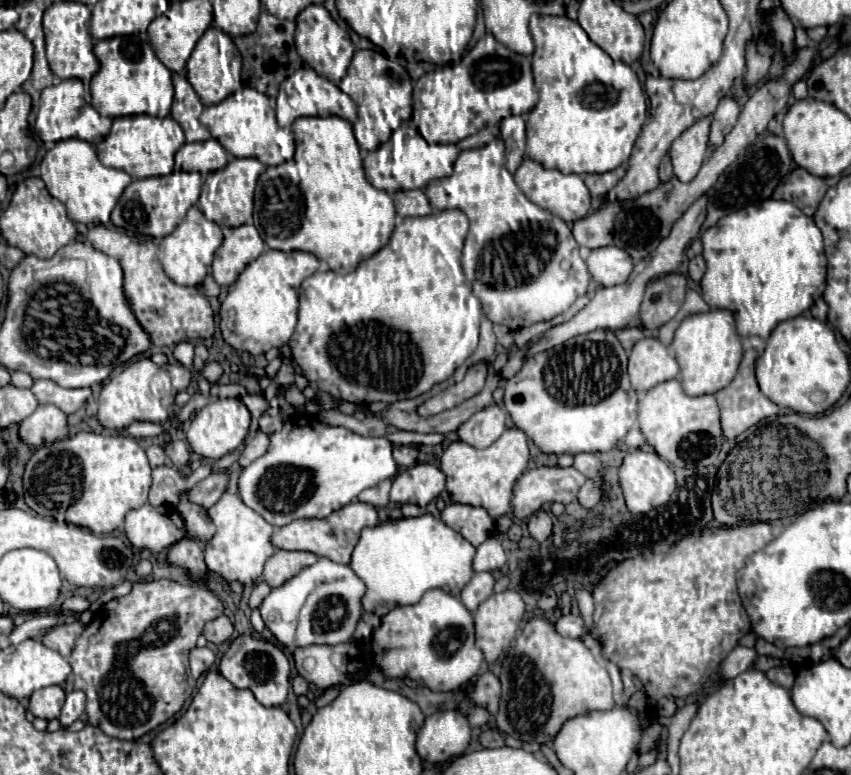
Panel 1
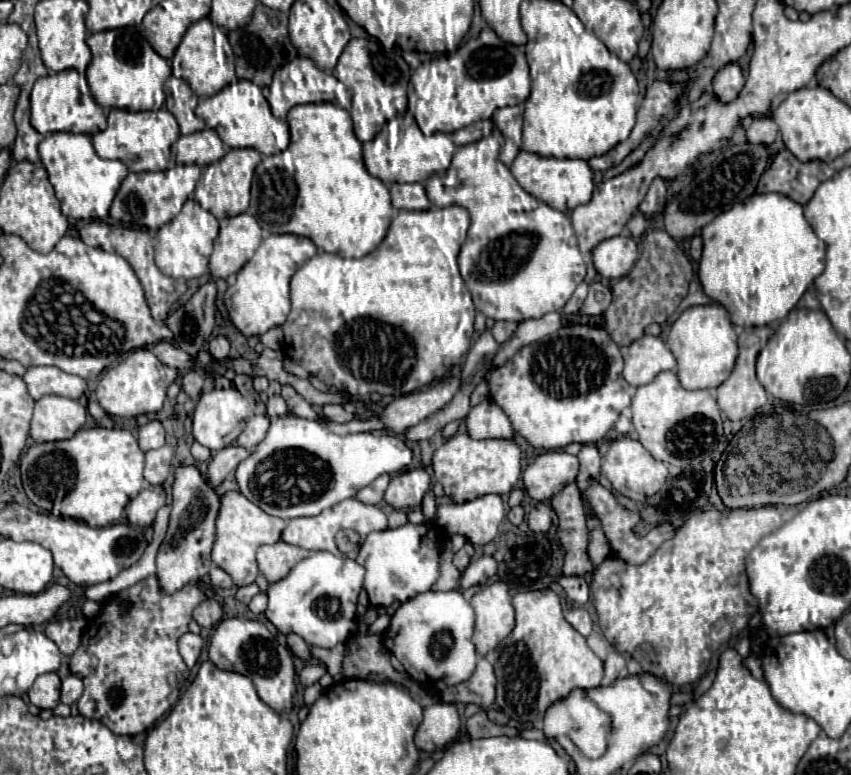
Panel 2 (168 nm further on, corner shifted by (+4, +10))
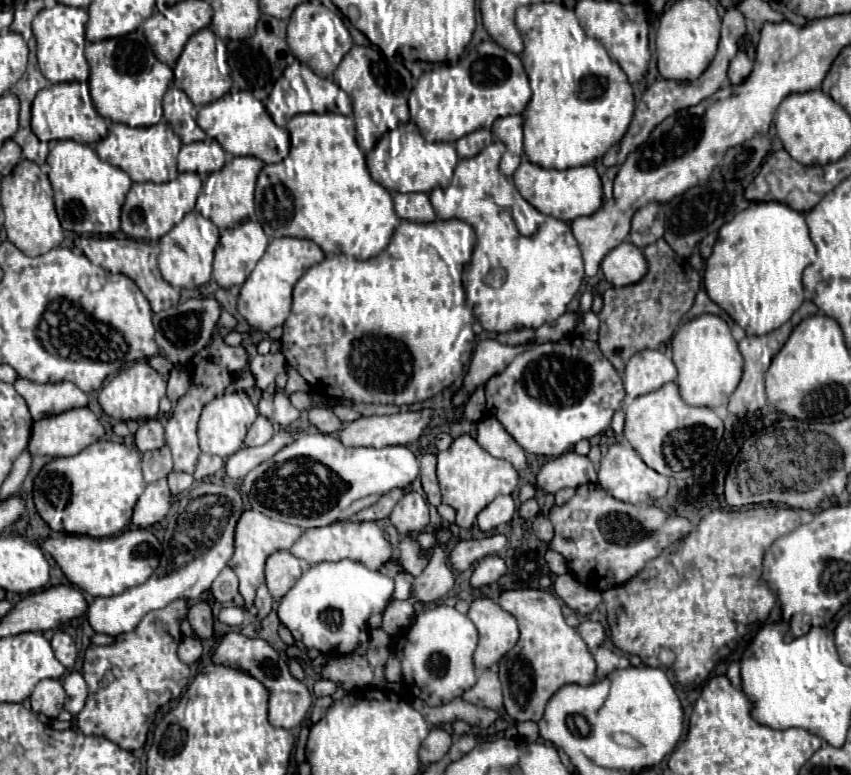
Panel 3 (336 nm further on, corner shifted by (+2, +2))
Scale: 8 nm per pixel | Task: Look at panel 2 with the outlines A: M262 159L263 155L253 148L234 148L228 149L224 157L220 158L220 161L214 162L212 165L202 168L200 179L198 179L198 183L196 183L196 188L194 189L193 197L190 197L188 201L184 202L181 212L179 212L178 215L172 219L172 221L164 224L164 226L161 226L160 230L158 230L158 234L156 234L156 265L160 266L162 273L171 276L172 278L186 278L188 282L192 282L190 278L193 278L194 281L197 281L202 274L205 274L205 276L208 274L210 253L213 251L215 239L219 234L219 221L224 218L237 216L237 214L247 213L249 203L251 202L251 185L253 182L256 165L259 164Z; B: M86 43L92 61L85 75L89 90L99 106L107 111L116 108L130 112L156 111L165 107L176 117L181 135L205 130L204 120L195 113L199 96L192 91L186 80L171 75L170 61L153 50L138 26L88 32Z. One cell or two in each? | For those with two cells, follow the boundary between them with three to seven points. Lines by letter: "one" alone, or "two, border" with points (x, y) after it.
A: two, border (192, 198), (205, 209), (218, 221)
B: two, border (170, 74), (163, 82), (165, 106)

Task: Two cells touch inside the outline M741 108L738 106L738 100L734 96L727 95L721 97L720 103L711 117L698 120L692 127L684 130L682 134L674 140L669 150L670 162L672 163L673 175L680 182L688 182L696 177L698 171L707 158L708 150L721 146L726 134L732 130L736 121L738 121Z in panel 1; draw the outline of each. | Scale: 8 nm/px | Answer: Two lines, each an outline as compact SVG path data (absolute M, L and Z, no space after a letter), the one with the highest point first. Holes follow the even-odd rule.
M734 96L721 97L718 107L711 114L710 149L721 146L726 134L736 125L740 111L738 100Z
M711 117L698 120L674 140L669 150L673 175L680 182L696 177L710 150Z

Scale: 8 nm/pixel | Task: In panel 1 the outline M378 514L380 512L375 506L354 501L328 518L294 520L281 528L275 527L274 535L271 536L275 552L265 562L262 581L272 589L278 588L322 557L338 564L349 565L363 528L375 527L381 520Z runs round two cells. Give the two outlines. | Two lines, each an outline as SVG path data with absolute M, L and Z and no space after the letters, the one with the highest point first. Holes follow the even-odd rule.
M354 501L328 518L294 520L281 528L275 527L274 535L271 536L272 545L279 550L312 552L319 558L324 557L338 564L349 565L363 528L375 527L381 520L378 514L380 512L375 506Z
M275 549L274 554L265 562L262 581L272 589L278 588L318 559L312 552Z

